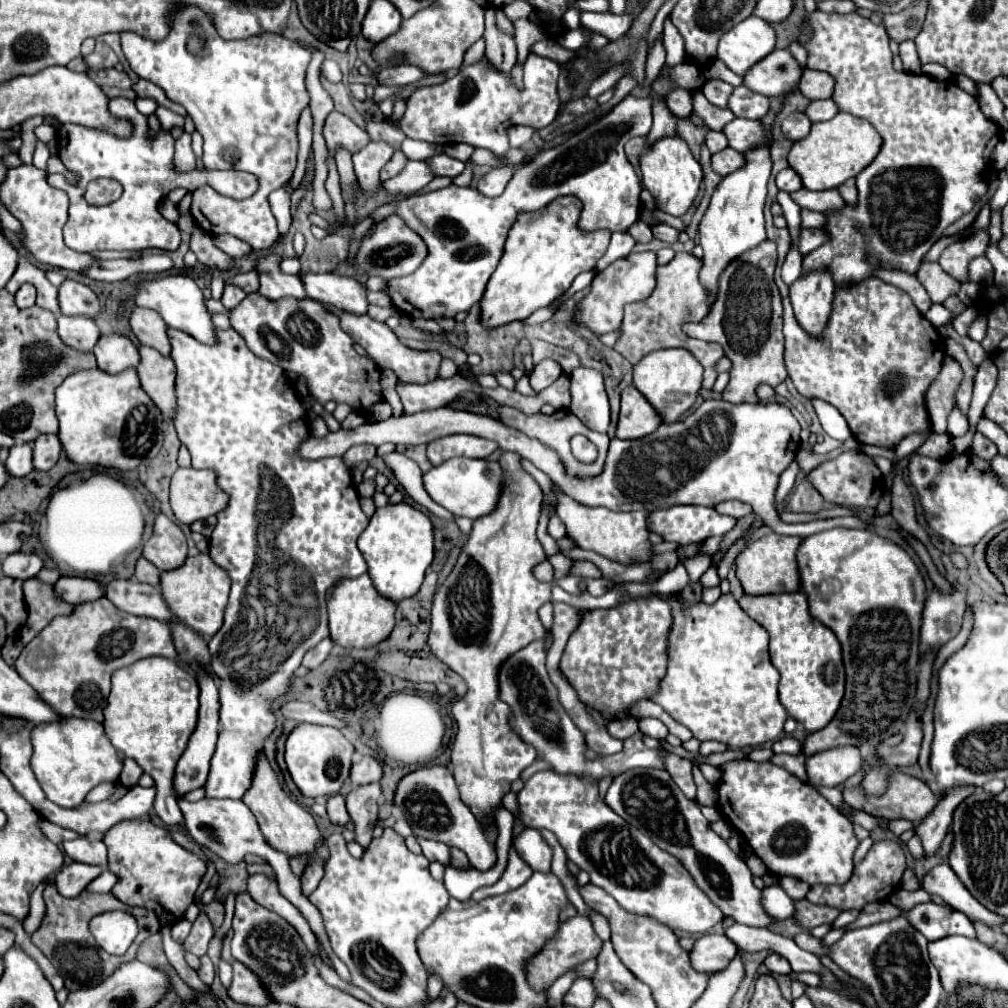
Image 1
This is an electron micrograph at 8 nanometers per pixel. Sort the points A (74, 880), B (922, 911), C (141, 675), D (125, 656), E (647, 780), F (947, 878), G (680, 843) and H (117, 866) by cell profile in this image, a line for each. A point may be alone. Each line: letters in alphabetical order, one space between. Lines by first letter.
A
B
C
D
E G
F
H

